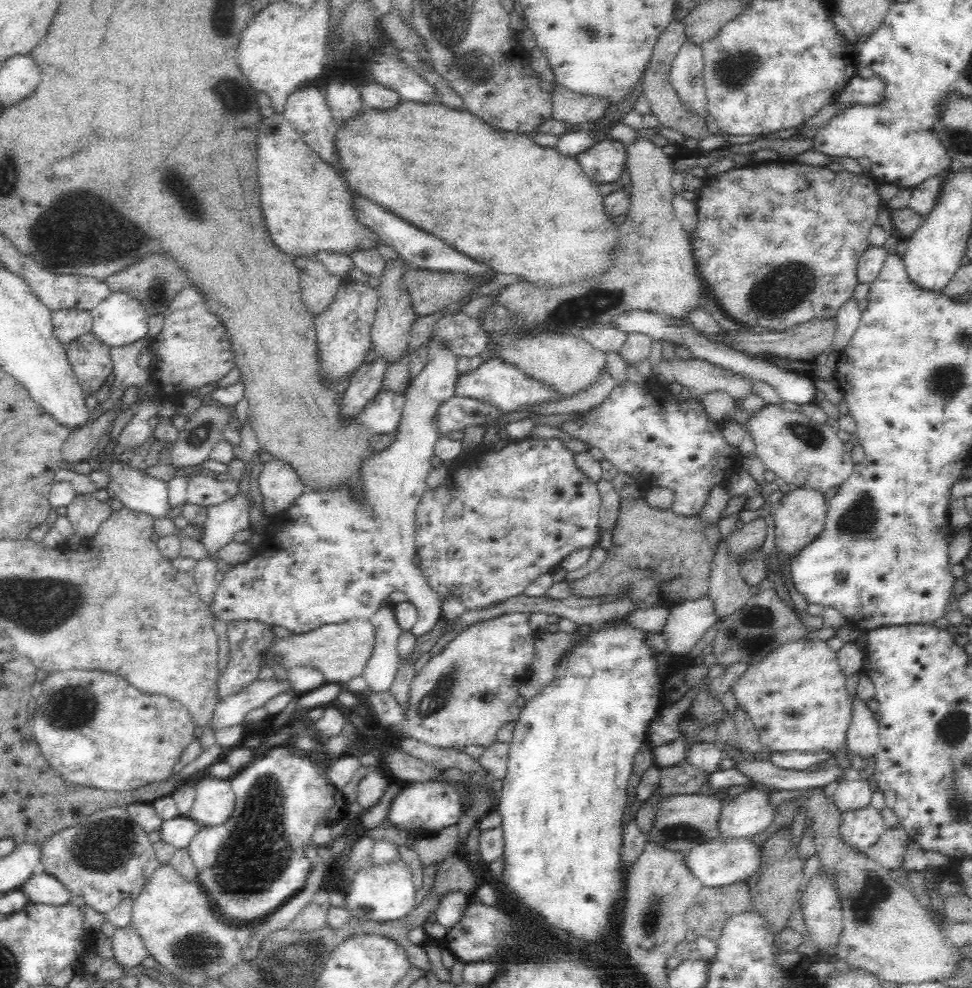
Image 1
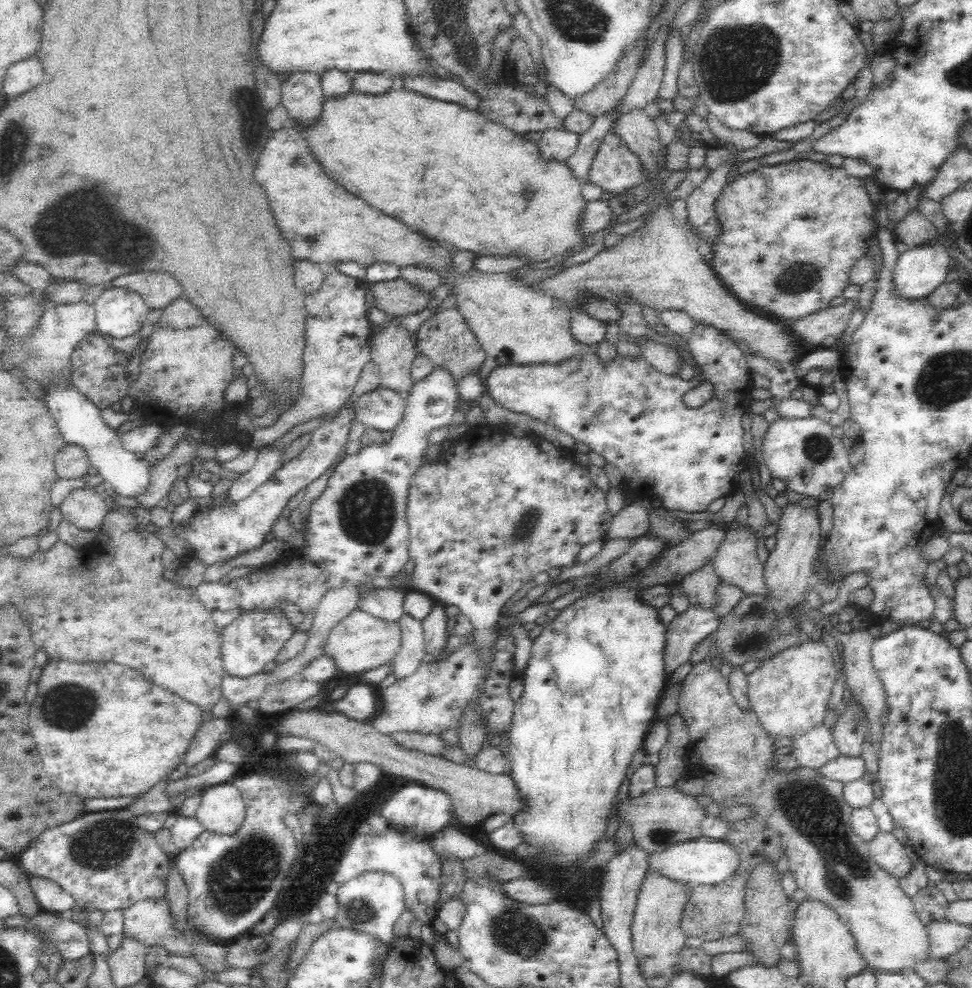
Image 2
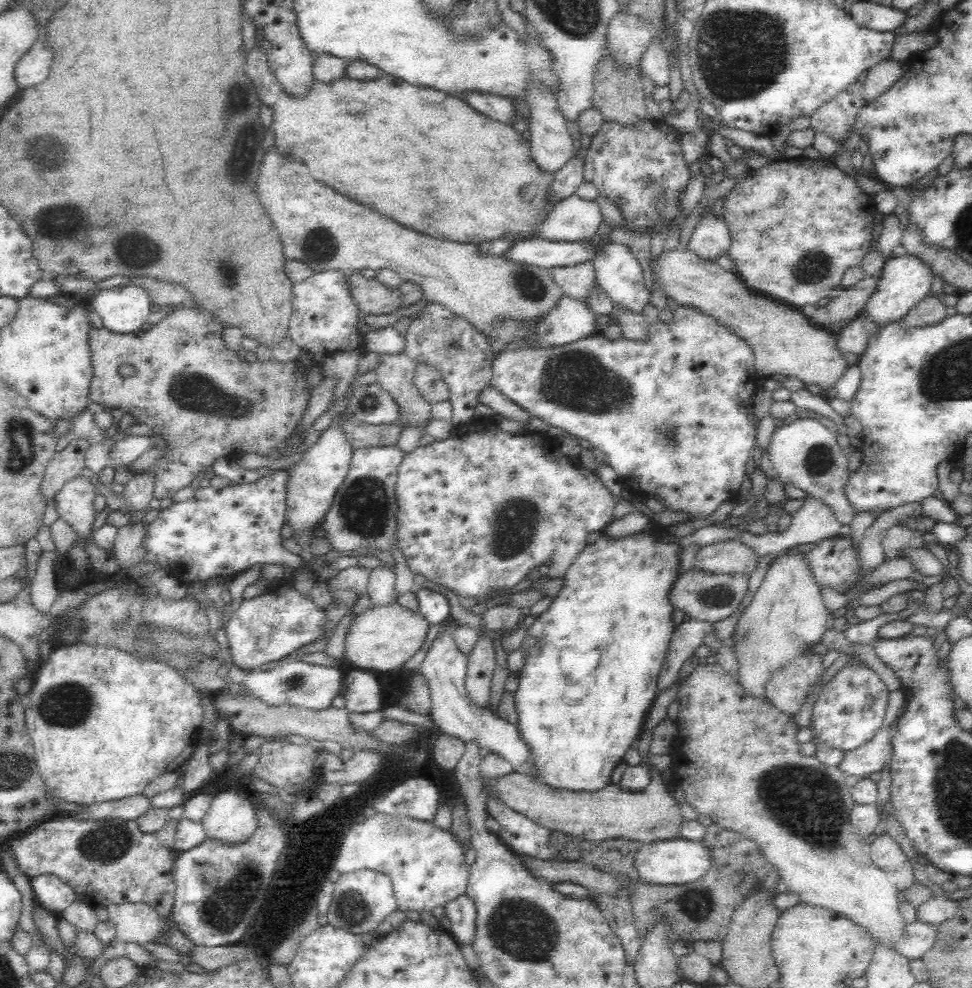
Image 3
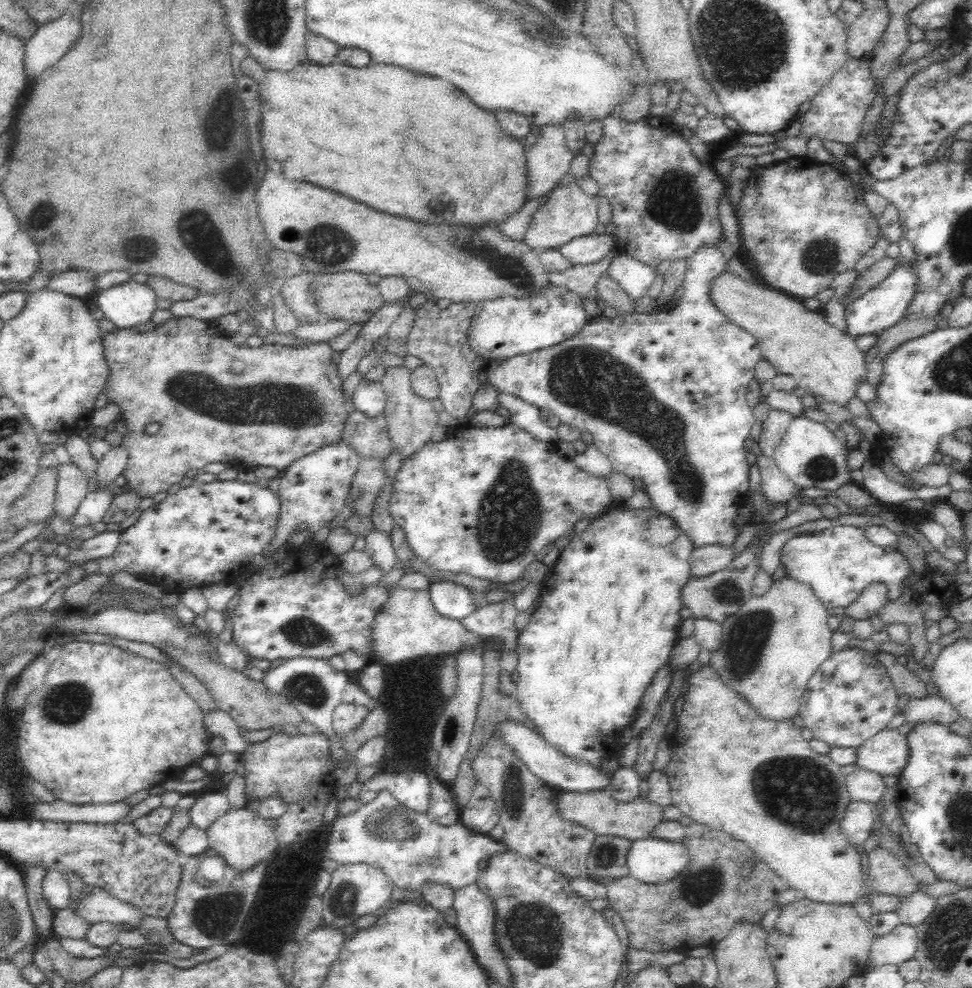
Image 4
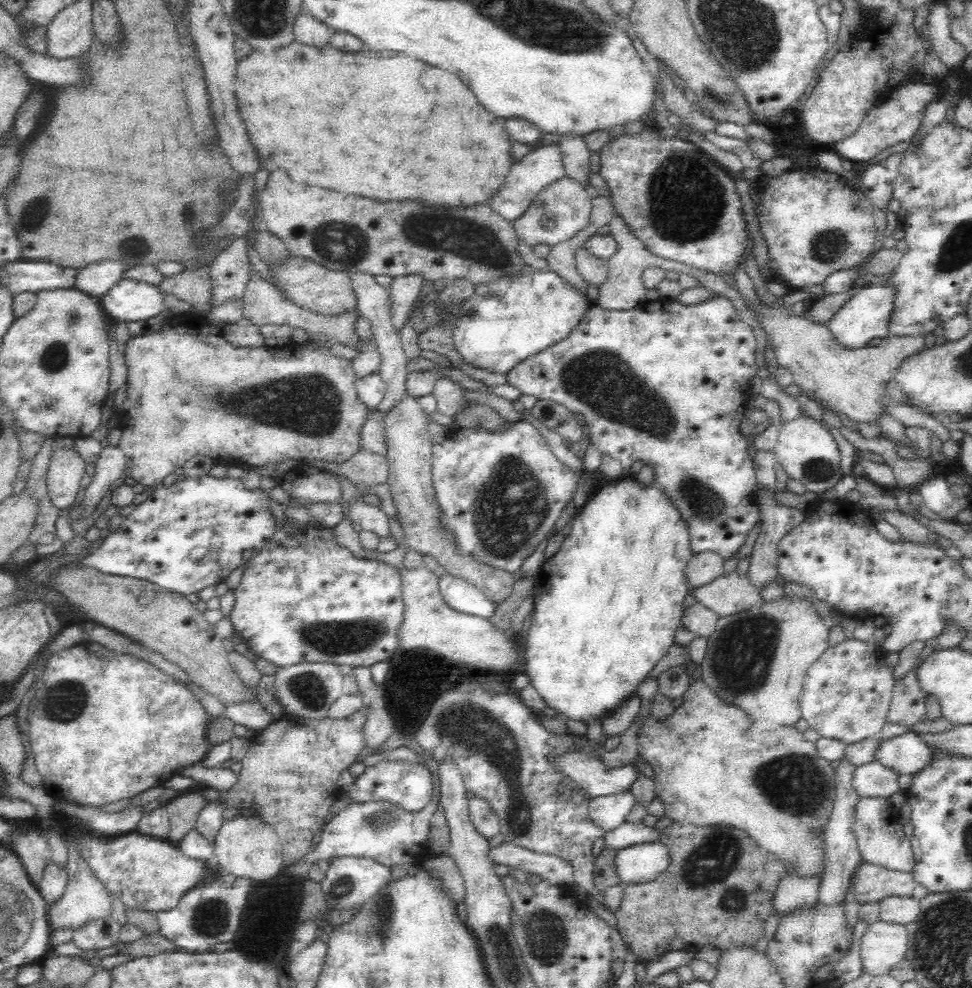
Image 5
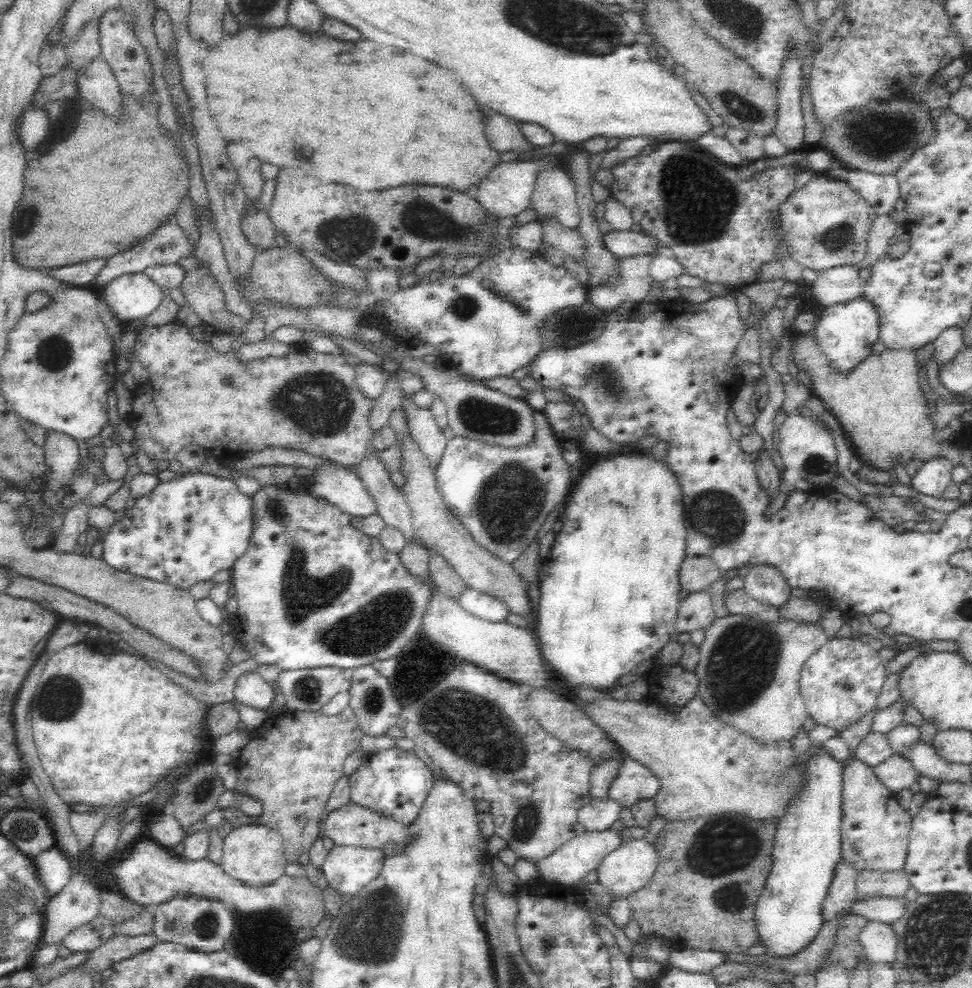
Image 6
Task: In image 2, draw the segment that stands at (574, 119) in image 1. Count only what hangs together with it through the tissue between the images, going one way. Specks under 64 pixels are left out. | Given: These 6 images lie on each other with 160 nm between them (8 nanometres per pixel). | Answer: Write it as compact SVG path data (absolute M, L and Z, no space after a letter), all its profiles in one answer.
M642 37L637 43L630 52L624 54L626 58L622 60L622 64L617 66L601 83L570 100L573 109L584 111L596 118L617 106L634 80L644 46L646 46L646 37Z

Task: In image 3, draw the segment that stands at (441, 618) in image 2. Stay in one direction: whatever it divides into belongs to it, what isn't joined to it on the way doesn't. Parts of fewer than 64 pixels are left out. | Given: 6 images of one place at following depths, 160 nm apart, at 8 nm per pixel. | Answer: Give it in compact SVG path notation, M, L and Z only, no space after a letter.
M446 619L442 620L438 627L440 627L440 632L428 646L426 656L424 656L418 671L428 681L433 704L431 717L439 726L440 732L461 738L465 744L469 742L468 740L475 740L485 753L500 755L512 765L514 772L528 775L530 772L530 757L528 756L531 751L527 748L527 743L522 739L522 735L518 734L518 727L495 716L488 708L482 709L474 705L474 701L470 700L464 689L467 655L459 649L453 639L454 623L450 619Z

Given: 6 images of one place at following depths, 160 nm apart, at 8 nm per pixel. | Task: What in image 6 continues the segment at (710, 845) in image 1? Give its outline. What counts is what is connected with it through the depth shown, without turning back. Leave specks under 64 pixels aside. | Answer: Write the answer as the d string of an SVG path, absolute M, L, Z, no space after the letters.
M643 838L624 841L600 861L597 881L613 896L627 897L652 880L659 862L654 844Z

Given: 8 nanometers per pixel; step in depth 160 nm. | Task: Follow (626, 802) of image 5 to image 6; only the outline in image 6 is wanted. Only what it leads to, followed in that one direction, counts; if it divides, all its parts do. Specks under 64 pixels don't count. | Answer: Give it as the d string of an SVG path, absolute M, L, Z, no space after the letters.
M609 796L592 798L578 811L578 820L590 832L608 830L616 820L620 819L621 810L624 808Z

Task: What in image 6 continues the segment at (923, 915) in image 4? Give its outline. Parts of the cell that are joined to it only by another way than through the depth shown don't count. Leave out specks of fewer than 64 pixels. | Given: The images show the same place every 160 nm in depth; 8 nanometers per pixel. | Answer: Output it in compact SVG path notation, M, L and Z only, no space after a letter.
M883 896L856 901L851 905L851 913L865 916L869 921L892 925L905 915L907 900L903 896Z

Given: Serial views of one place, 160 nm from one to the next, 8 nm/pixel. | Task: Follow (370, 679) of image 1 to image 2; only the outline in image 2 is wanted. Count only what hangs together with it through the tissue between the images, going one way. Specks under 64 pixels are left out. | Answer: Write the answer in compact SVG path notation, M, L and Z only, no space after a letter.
M374 587L367 592L366 600L358 608L383 621L398 621L402 618L403 603L407 591L400 588L380 589Z

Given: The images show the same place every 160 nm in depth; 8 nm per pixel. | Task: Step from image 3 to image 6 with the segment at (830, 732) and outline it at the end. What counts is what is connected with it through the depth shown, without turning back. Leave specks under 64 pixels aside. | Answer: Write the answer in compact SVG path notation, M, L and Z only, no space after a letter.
M836 637L826 642L805 662L799 680L808 717L815 724L832 728L840 734L862 717L874 713L879 692L883 691L886 664L870 647L867 638Z

